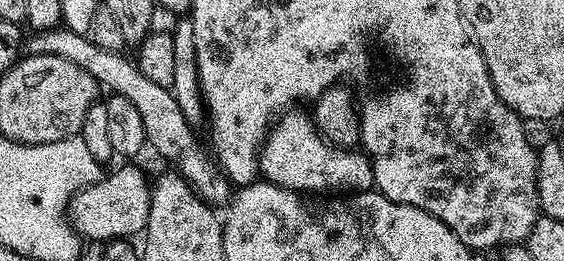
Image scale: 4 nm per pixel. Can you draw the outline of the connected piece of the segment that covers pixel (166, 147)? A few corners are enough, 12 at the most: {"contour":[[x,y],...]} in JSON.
{"contour":[[47,28],[27,55],[55,54],[140,112],[149,149],[211,206],[232,183],[198,143],[173,90],[133,57]]}

